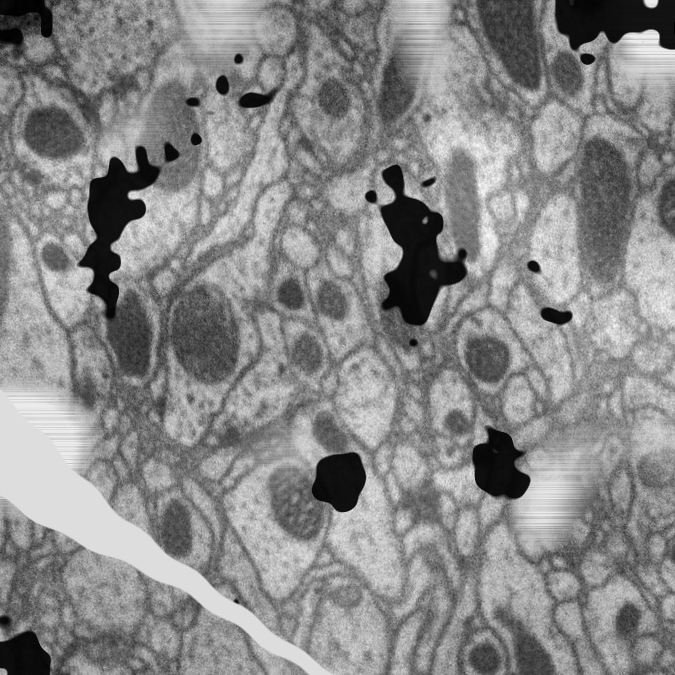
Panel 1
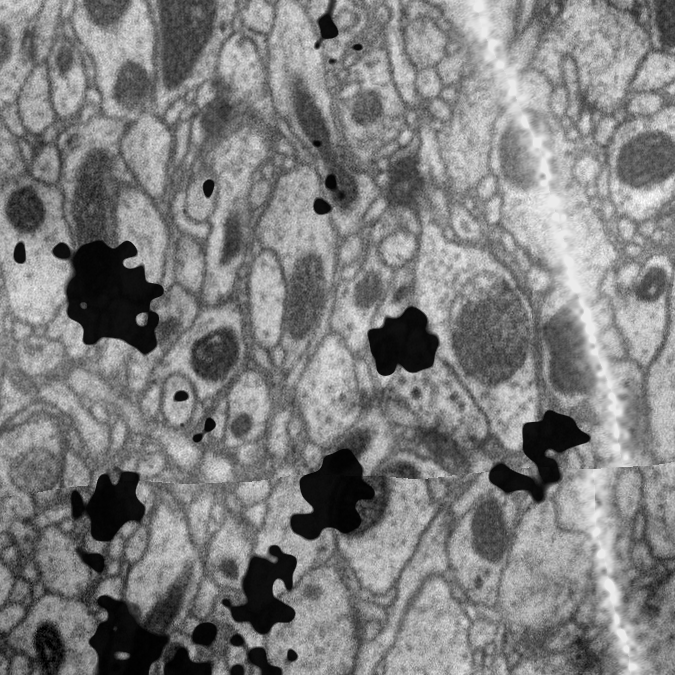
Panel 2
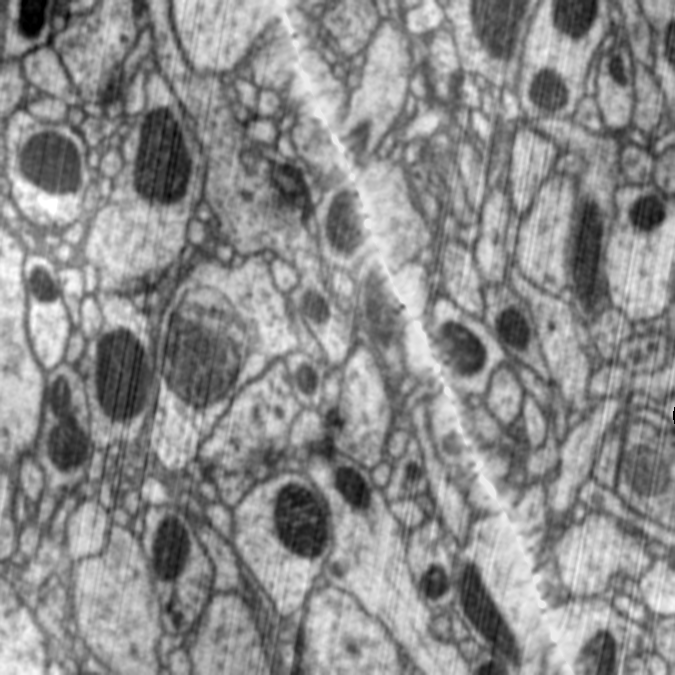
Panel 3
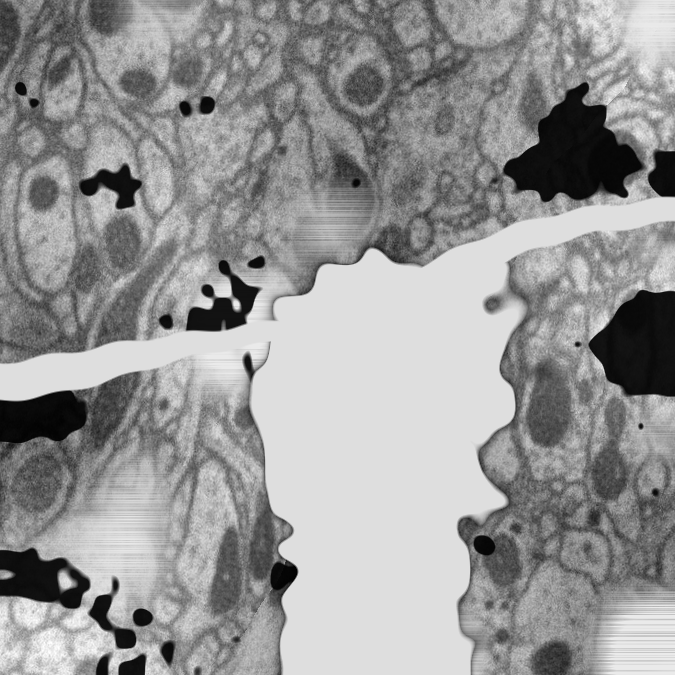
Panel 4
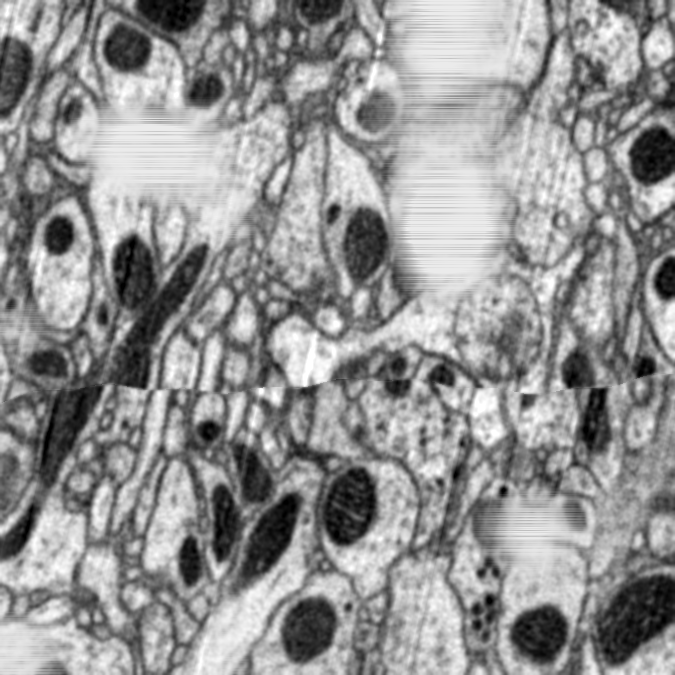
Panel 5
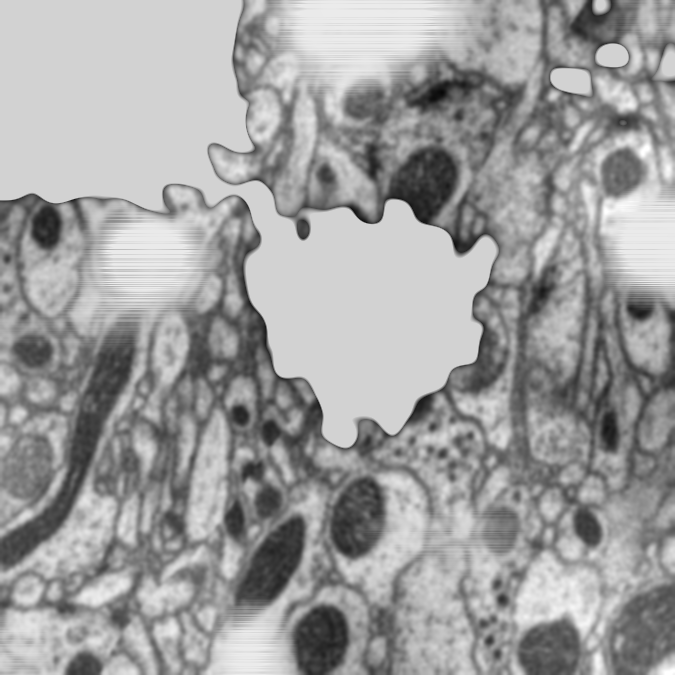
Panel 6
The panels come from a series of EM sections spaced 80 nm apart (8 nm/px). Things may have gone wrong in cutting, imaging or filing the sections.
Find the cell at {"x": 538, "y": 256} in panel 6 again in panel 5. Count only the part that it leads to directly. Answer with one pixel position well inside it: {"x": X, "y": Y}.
{"x": 494, "y": 317}

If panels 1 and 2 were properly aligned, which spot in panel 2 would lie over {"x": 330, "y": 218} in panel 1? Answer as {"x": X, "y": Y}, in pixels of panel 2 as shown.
{"x": 364, "y": 219}

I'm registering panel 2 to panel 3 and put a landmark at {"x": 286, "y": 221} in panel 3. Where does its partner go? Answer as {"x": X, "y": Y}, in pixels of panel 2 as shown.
{"x": 405, "y": 198}

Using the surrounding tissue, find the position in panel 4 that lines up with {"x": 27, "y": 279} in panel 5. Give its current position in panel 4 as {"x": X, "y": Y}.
{"x": 13, "y": 241}

